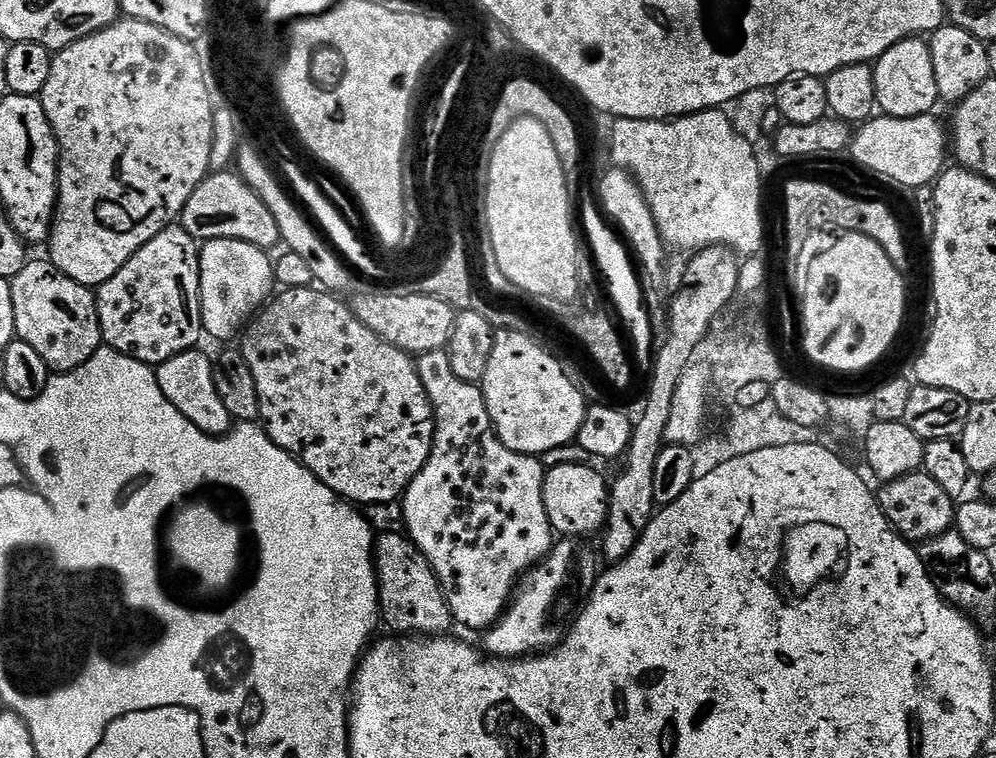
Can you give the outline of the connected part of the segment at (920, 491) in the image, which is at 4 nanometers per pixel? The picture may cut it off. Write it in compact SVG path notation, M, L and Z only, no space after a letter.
M923 470L883 481L879 487L876 501L880 503L882 514L886 514L892 531L913 545L919 546L925 540L933 540L935 536L941 536L953 527L956 504L950 494L946 494L946 490L942 490L942 486L938 486L938 482L934 482L934 478L930 478L930 474Z

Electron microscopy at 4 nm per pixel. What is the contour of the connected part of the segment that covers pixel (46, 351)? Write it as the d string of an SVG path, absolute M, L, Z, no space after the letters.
M29 259L24 269L11 277L14 326L19 340L41 356L56 374L72 372L102 346L96 293L63 276L47 259Z

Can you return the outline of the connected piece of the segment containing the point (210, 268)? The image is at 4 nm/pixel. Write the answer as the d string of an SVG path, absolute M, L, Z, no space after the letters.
M206 240L203 241L200 248L200 309L202 310L202 322L204 323L204 332L212 335L216 340L228 340L231 336L239 337L242 329L255 317L256 313L265 307L266 301L273 295L274 279L273 279L274 260L265 249L254 246L250 242L242 242L241 240Z

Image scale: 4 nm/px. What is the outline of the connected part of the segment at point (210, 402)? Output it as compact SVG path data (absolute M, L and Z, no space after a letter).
M200 351L183 352L159 364L155 369L158 386L162 394L170 398L170 406L175 406L181 414L190 418L190 422L194 422L198 430L211 436L225 436L234 426L234 421L230 410L226 410L225 404L222 403L218 386L214 386L213 357L211 355L208 357L206 353Z

